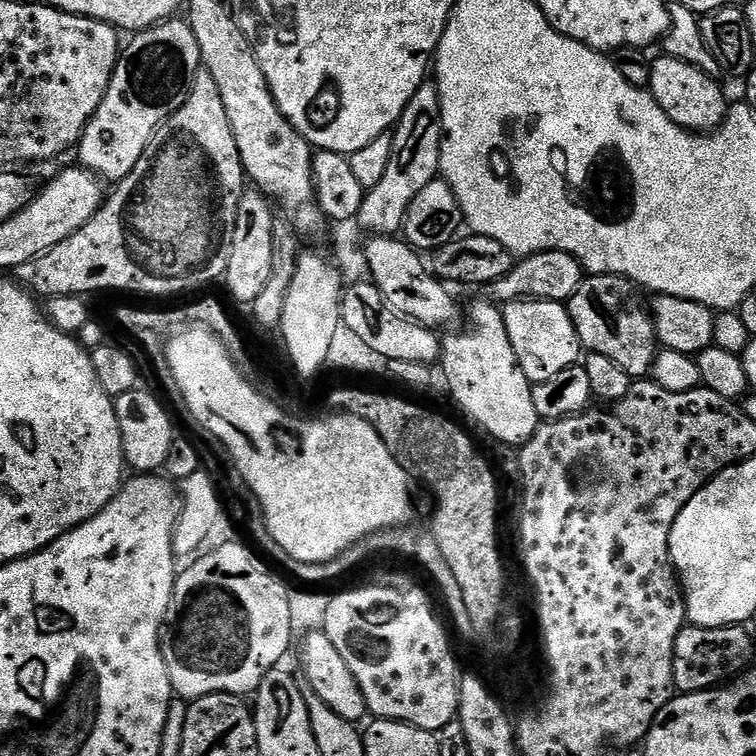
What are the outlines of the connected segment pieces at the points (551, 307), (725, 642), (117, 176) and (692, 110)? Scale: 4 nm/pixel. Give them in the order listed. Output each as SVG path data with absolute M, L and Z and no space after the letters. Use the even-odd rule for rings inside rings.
M513 300L503 305L506 334L510 334L510 346L514 346L514 354L520 363L522 374L531 384L538 385L546 382L546 378L554 378L561 370L573 367L582 353L582 345L578 338L578 330L574 330L574 322L570 318L567 307L558 300Z
M686 626L674 642L672 682L677 693L705 692L741 675L753 663L752 636L744 626L697 628Z
M173 18L146 28L131 37L132 40L123 45L120 59L112 75L110 86L98 106L98 110L90 118L80 136L78 153L80 152L79 167L88 169L101 181L118 182L138 166L138 158L142 158L142 150L150 142L150 138L158 130L158 126L166 118L170 118L184 105L192 89L192 83L197 72L201 71L198 38L194 38L194 30L187 19Z
M663 54L657 56L657 60L650 64L647 91L651 92L658 106L662 106L665 114L686 132L707 134L719 128L728 114L730 100L724 97L719 82L715 80L717 77L685 60Z

